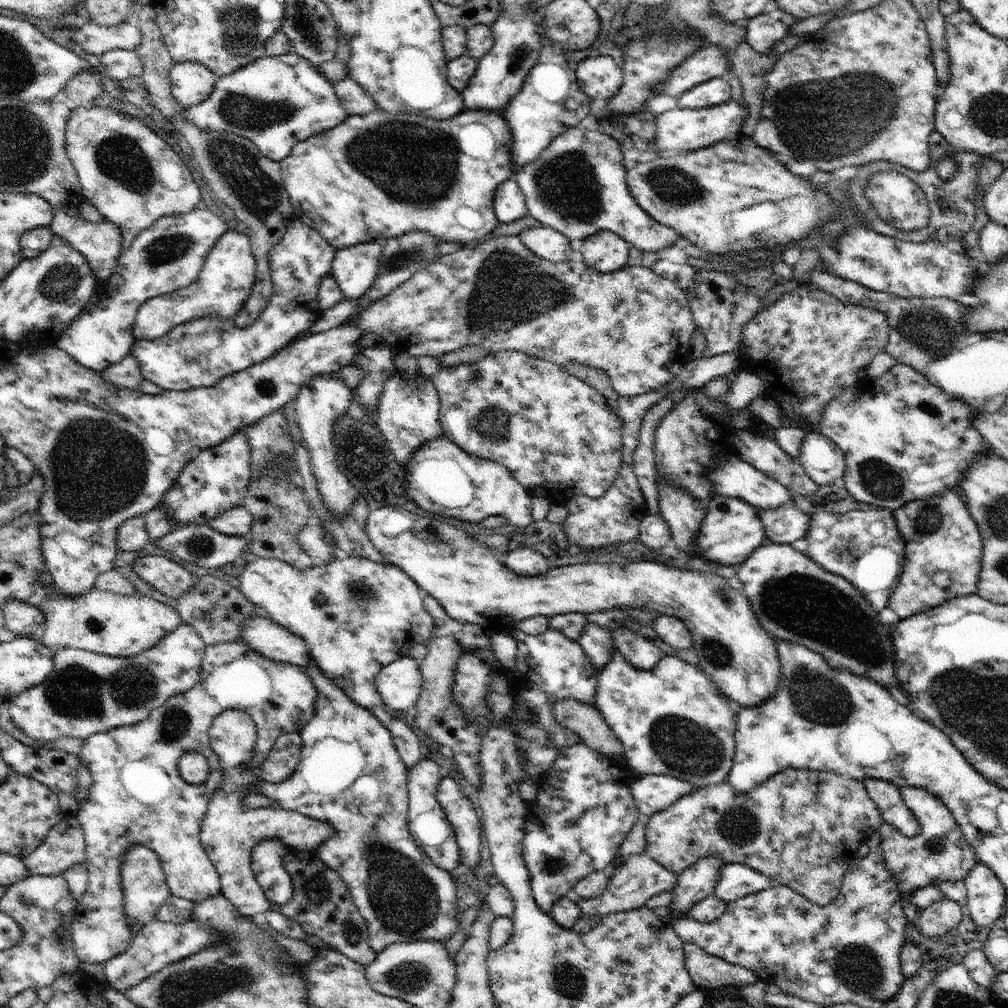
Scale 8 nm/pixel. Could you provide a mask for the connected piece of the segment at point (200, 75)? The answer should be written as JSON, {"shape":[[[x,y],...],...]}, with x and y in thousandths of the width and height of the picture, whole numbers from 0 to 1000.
{"shape":[[[175,63],[168,72],[170,95],[181,106],[195,105],[205,99],[217,79],[197,63]]]}

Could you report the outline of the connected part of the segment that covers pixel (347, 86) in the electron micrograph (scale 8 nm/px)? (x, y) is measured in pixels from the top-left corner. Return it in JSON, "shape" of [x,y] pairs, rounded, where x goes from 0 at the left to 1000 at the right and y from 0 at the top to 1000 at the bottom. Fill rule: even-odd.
{"shape":[[[346,77],[331,83],[332,93],[345,114],[363,114],[373,109],[371,99]]]}

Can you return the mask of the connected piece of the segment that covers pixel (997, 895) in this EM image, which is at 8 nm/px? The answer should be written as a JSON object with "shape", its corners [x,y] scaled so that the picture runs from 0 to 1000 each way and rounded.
{"shape":[[[970,855],[954,875],[959,884],[955,909],[961,909],[968,920],[983,921],[994,910],[999,895],[992,873],[982,861]]]}

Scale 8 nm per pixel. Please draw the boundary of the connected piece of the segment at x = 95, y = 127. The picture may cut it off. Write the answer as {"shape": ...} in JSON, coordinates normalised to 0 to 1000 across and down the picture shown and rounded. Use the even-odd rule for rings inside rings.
{"shape":[[[108,106],[71,107],[64,128],[64,151],[80,182],[80,194],[90,200],[104,219],[120,229],[120,245],[127,247],[139,230],[159,216],[181,213],[200,204],[197,186],[181,157],[153,129],[139,119]]]}

